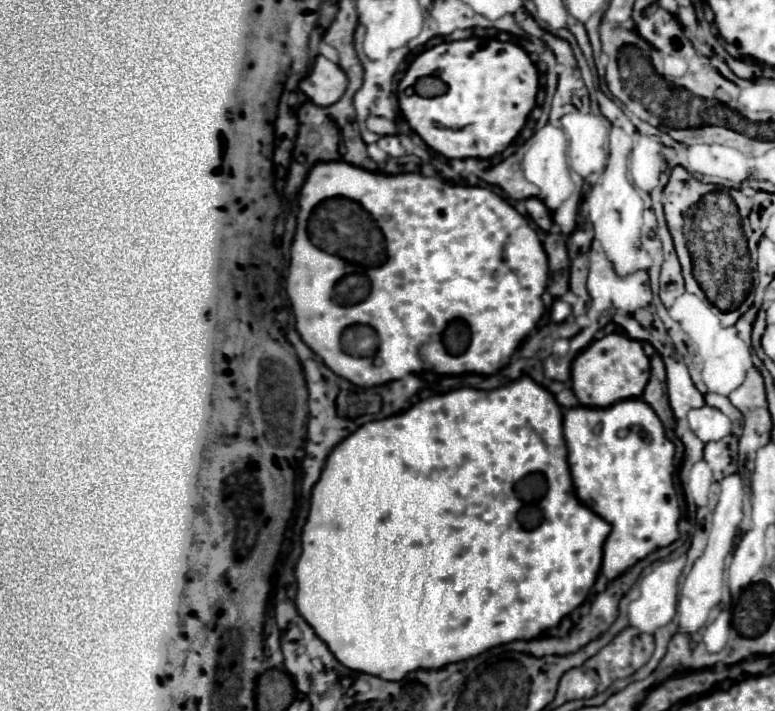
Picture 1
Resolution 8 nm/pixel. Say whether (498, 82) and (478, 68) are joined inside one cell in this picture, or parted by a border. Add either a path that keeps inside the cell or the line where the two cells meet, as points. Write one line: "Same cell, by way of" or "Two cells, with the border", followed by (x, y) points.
Same cell, by way of (488, 77)

